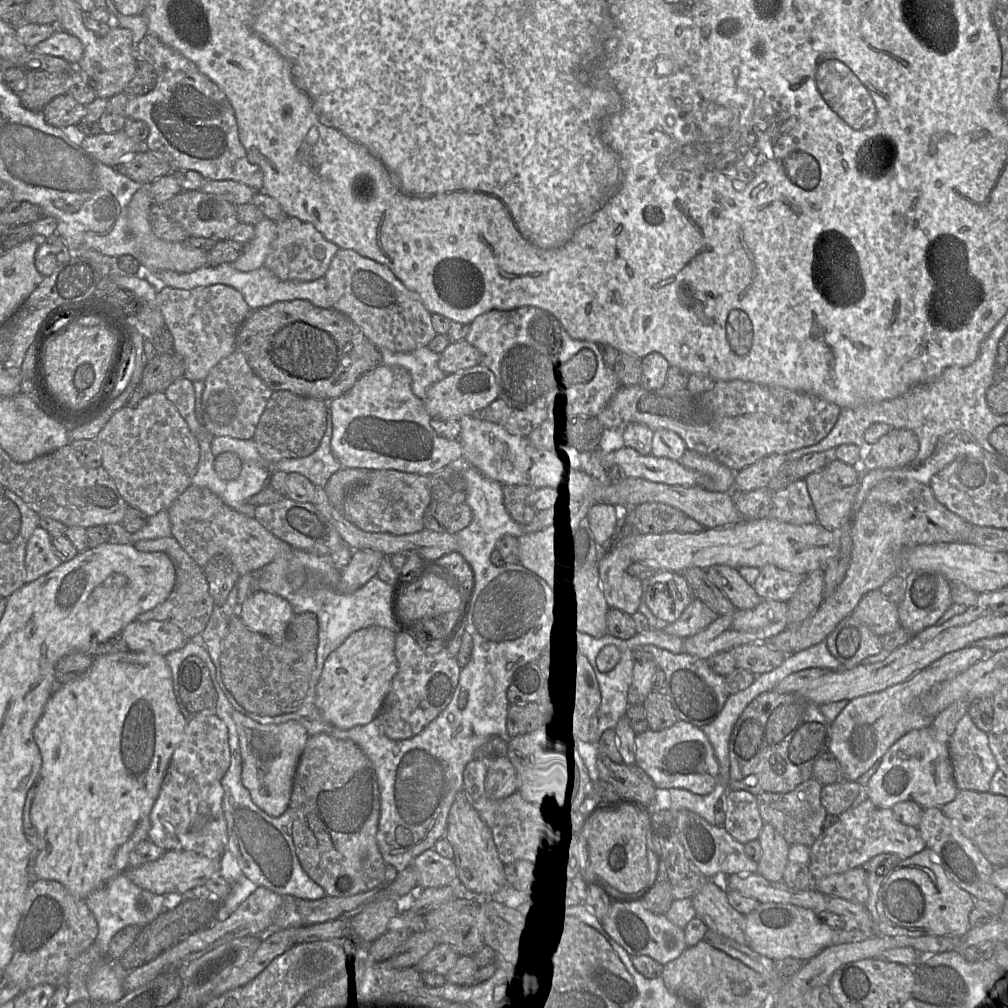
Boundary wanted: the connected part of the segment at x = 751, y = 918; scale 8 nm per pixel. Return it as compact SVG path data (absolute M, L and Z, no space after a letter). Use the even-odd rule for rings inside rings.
M784 903L760 904L745 916L747 945L774 961L795 958L808 961L833 944L835 931L819 921L812 910Z

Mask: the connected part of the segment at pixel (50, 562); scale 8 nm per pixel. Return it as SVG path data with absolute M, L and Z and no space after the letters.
M37 527L26 545L25 583L32 582L57 568L62 561L54 554L48 531Z

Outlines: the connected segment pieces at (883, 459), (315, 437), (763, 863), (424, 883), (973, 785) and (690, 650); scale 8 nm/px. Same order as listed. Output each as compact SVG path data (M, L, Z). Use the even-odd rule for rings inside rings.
M892 428L875 444L862 462L860 477L875 469L899 468L912 462L919 451L917 435L909 429Z
M289 391L273 392L253 437L260 455L270 462L311 455L325 433L330 403L331 401L303 397Z
M764 823L758 841L762 856L757 874L770 882L781 882L788 862L790 844L768 823Z
M434 847L418 855L411 867L416 872L417 884L421 889L452 886L454 896L464 889L458 880L454 860L442 857Z
M965 714L958 722L949 741L949 750L953 777L958 789L989 792L998 764L989 747L988 734L978 729L969 714Z
M762 599L753 609L736 609L733 613L719 616L701 632L684 640L684 653L708 660L717 653L727 652L743 644L766 642L787 626L787 602Z

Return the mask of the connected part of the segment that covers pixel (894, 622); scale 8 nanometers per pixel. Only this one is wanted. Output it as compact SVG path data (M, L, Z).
M879 590L865 594L850 615L880 637L901 627L898 605L889 601Z

